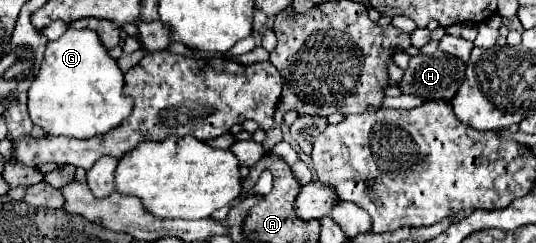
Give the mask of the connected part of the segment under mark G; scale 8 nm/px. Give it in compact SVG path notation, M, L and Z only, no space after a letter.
M66 30L64 36L56 42L48 42L40 72L34 76L28 90L28 112L34 126L40 126L46 136L68 136L68 138L94 138L106 134L120 126L120 122L130 116L132 104L130 98L122 94L124 74L118 64L108 56L106 48L94 32L90 30Z

